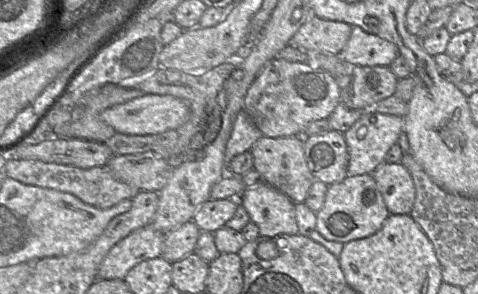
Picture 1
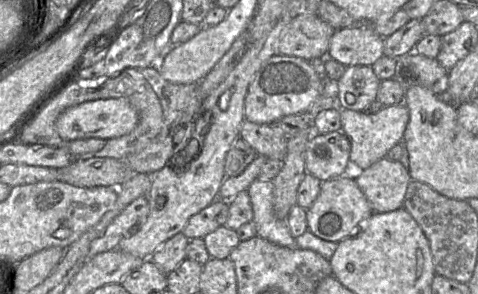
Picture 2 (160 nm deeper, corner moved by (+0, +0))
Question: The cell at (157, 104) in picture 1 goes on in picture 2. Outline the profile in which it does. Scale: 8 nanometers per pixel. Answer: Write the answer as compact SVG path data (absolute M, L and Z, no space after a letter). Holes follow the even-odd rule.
M125 98L93 100L66 109L56 121L56 130L64 140L100 138L109 140L129 134L137 126L139 115Z

